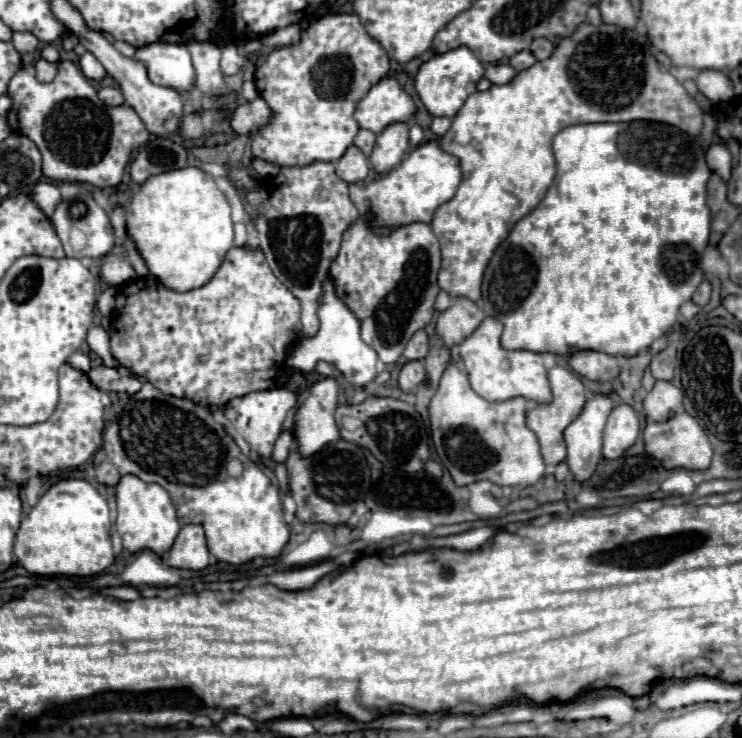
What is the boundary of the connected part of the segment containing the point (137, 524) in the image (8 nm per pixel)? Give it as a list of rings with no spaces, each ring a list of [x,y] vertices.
[[[123,476],[117,484],[117,518],[115,530],[123,540],[123,548],[131,554],[141,550],[153,550],[155,554],[167,554],[181,530],[175,514],[175,506],[167,492],[159,484],[147,484],[137,476]]]

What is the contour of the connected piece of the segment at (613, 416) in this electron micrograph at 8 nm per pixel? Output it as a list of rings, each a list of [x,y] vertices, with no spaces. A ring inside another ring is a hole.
[[[619,404],[609,414],[603,438],[603,456],[619,458],[629,450],[639,436],[639,420],[629,404]]]

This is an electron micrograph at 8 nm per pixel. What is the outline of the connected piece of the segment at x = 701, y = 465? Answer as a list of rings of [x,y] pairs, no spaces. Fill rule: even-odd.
[[[687,412],[675,414],[667,422],[647,424],[645,430],[643,430],[643,440],[645,440],[647,454],[655,456],[663,464],[663,468],[705,470],[705,468],[709,468],[711,458],[713,458],[713,448],[711,448],[711,442],[707,438],[707,434],[699,426],[699,422],[693,416],[689,416]]]

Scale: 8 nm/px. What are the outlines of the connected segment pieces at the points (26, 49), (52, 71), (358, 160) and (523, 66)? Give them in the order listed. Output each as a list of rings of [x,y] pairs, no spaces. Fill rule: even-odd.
[[[15,32],[13,46],[19,54],[29,54],[29,52],[35,52],[39,48],[39,40],[31,32]]]
[[[37,60],[35,70],[37,70],[35,78],[39,82],[51,82],[55,78],[55,74],[57,74],[57,66],[55,64],[49,64],[47,60]]]
[[[351,146],[337,162],[337,176],[347,184],[363,182],[367,174],[369,174],[369,160],[355,146]]]
[[[523,50],[523,52],[517,52],[515,56],[511,56],[511,60],[509,60],[509,64],[515,68],[515,70],[527,70],[527,68],[531,68],[533,64],[537,62],[537,58],[533,56],[533,52],[529,52],[529,50]]]

